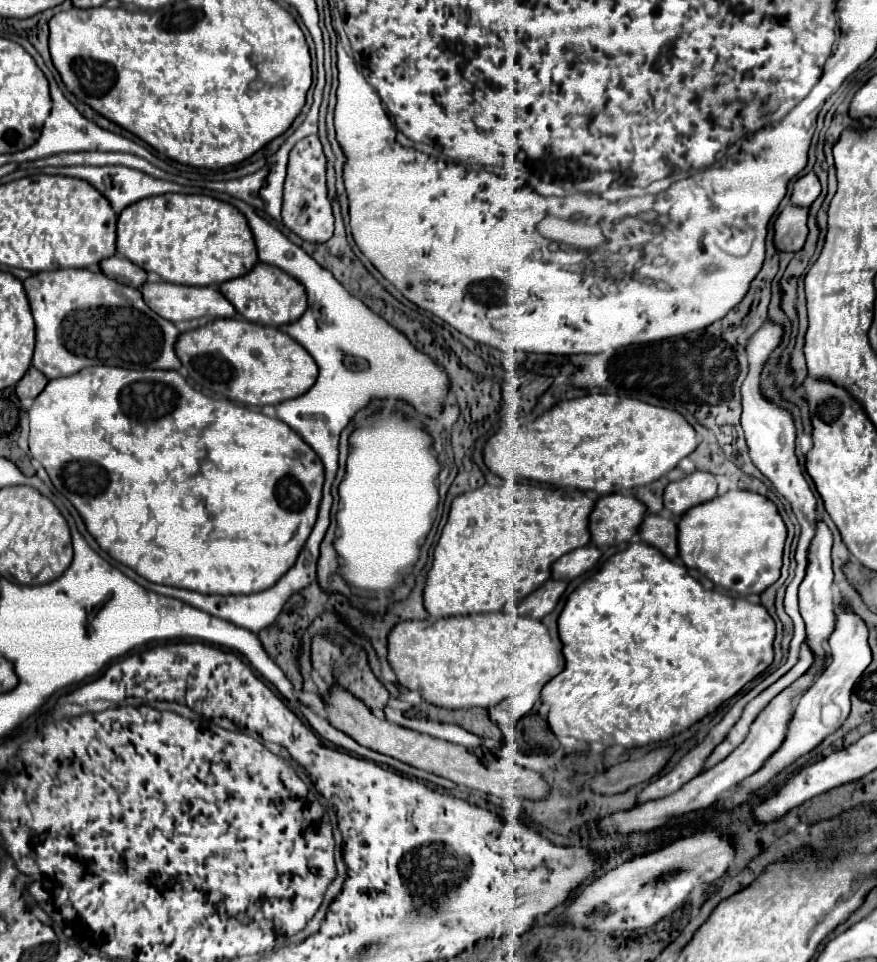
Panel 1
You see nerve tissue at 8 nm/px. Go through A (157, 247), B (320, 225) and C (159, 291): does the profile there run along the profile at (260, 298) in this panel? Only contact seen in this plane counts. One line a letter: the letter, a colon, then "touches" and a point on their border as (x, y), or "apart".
A: touches (240, 276)
B: apart
C: touches (227, 299)

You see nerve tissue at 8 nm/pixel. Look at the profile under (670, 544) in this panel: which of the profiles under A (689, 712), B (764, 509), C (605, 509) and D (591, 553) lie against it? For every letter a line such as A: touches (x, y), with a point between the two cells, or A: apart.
A: touches (657, 549)
B: touches (676, 537)
C: touches (641, 523)
D: apart

